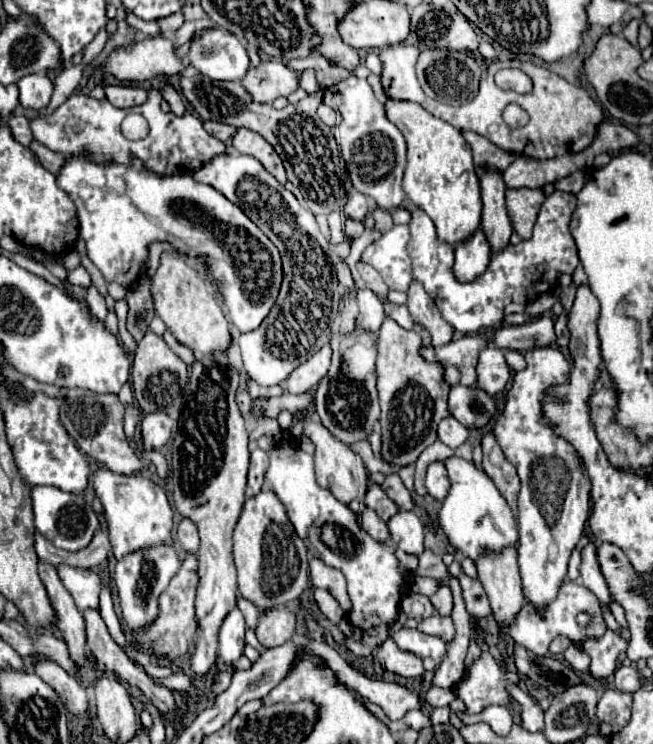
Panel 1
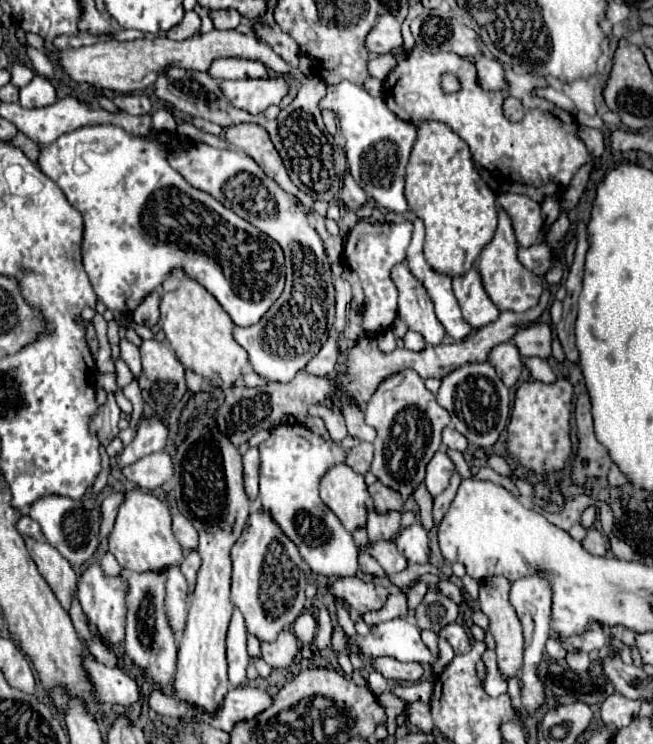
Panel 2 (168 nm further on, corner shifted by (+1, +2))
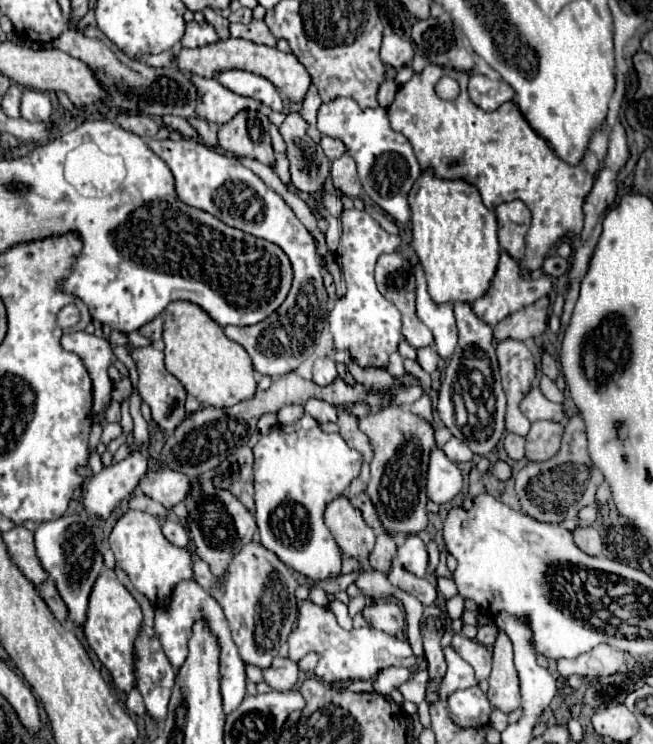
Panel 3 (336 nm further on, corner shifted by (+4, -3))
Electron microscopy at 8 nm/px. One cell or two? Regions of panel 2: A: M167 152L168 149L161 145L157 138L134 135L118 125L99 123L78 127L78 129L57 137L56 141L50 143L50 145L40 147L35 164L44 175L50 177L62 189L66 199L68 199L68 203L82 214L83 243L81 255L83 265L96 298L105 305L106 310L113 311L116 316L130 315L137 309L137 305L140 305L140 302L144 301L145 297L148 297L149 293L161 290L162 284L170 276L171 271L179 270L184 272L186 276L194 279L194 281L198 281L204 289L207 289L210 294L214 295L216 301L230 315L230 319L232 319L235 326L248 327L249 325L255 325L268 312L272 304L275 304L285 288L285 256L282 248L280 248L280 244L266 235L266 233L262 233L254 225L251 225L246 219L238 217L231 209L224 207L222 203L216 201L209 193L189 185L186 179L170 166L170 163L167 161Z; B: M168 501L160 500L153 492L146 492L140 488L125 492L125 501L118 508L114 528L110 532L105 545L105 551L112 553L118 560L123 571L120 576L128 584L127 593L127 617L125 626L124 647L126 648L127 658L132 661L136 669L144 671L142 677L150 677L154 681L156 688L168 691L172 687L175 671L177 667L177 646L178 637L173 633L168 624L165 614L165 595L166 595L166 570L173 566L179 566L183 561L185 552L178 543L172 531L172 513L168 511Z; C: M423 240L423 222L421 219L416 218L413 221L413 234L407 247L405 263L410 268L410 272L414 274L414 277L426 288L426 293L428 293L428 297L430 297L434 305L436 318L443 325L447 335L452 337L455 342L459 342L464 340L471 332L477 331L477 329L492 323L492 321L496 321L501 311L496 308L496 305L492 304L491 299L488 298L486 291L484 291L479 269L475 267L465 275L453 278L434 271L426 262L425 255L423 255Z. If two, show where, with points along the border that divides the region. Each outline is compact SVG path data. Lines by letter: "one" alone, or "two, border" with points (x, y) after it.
A: one
B: two, border (123, 569), (128, 568), (136, 572), (165, 570)
C: two, border (452, 278), (450, 282), (453, 295), (465, 322), (473, 330)

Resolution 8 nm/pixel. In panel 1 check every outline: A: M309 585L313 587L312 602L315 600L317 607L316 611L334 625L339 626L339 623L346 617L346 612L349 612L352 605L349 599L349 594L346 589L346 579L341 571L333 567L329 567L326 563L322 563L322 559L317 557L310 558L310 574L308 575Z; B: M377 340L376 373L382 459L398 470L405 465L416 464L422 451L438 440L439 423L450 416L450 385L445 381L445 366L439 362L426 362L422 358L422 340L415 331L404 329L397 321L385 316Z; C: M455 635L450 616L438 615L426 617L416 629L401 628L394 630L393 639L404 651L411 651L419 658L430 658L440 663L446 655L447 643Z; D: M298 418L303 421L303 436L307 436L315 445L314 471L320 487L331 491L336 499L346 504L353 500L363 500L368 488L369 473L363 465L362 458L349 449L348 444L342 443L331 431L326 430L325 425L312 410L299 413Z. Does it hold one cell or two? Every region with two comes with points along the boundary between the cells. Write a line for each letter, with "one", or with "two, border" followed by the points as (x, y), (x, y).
A: two, border (314, 588), (325, 589), (345, 612)
B: one
C: two, border (416, 628), (425, 633), (433, 634), (446, 643)
D: one

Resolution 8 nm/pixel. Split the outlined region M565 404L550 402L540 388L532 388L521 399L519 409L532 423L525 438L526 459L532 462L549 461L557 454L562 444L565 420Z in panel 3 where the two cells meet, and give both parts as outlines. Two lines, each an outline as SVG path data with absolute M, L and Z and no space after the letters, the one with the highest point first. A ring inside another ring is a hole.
M539 387L530 389L529 393L519 403L519 409L529 420L529 423L542 421L565 422L568 414L563 414L563 407L566 407L565 404L550 402Z
M542 421L532 423L525 438L526 459L532 462L549 461L562 444L565 422Z

